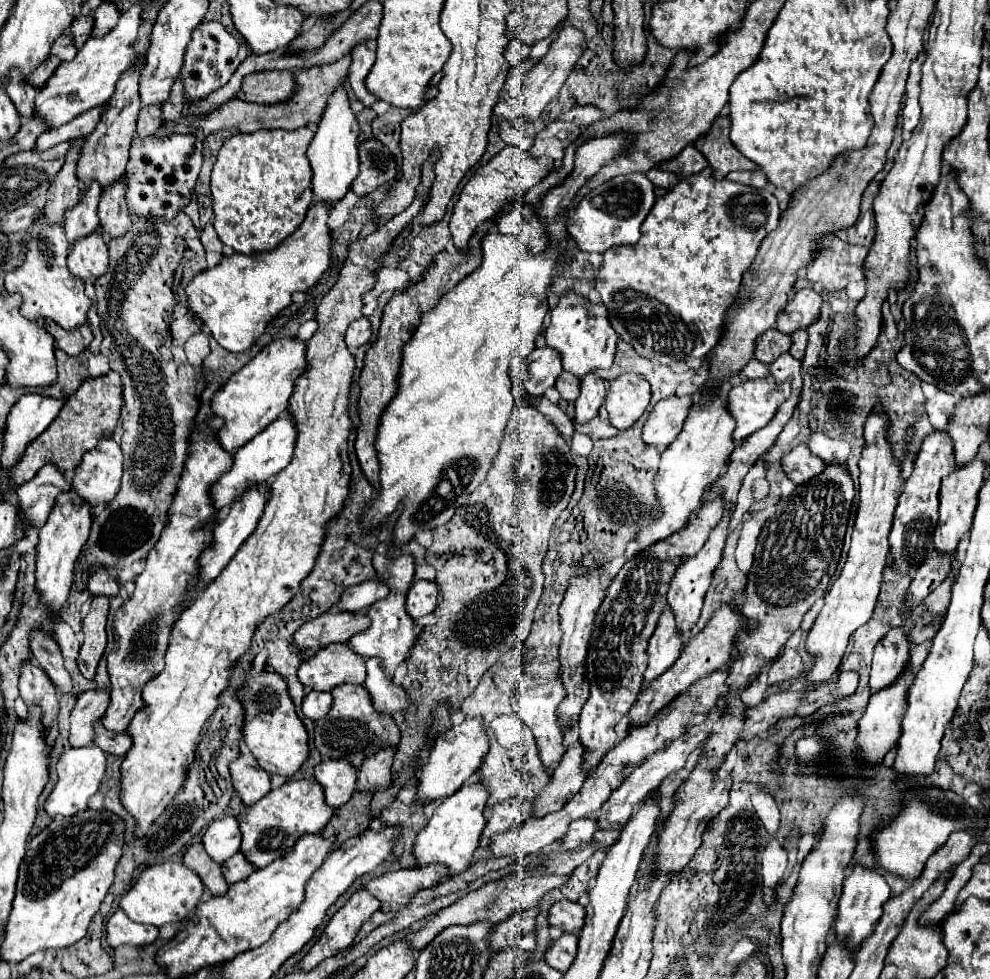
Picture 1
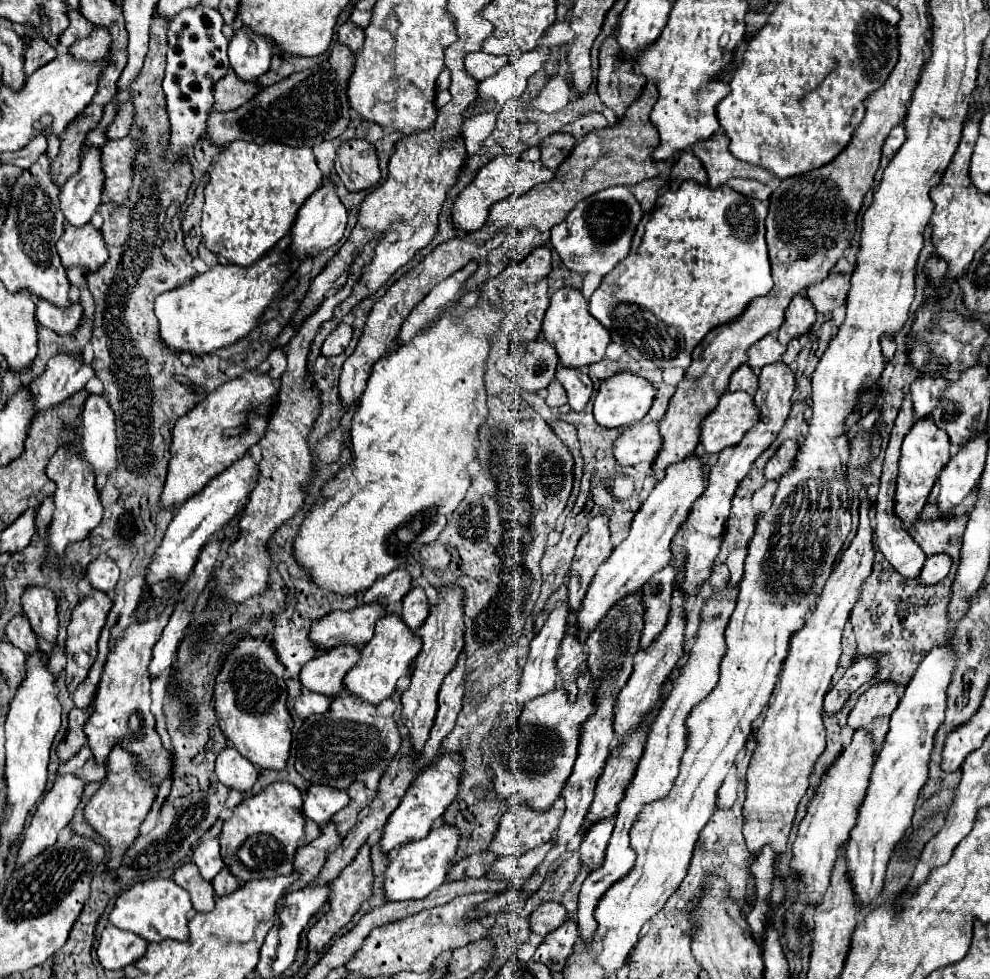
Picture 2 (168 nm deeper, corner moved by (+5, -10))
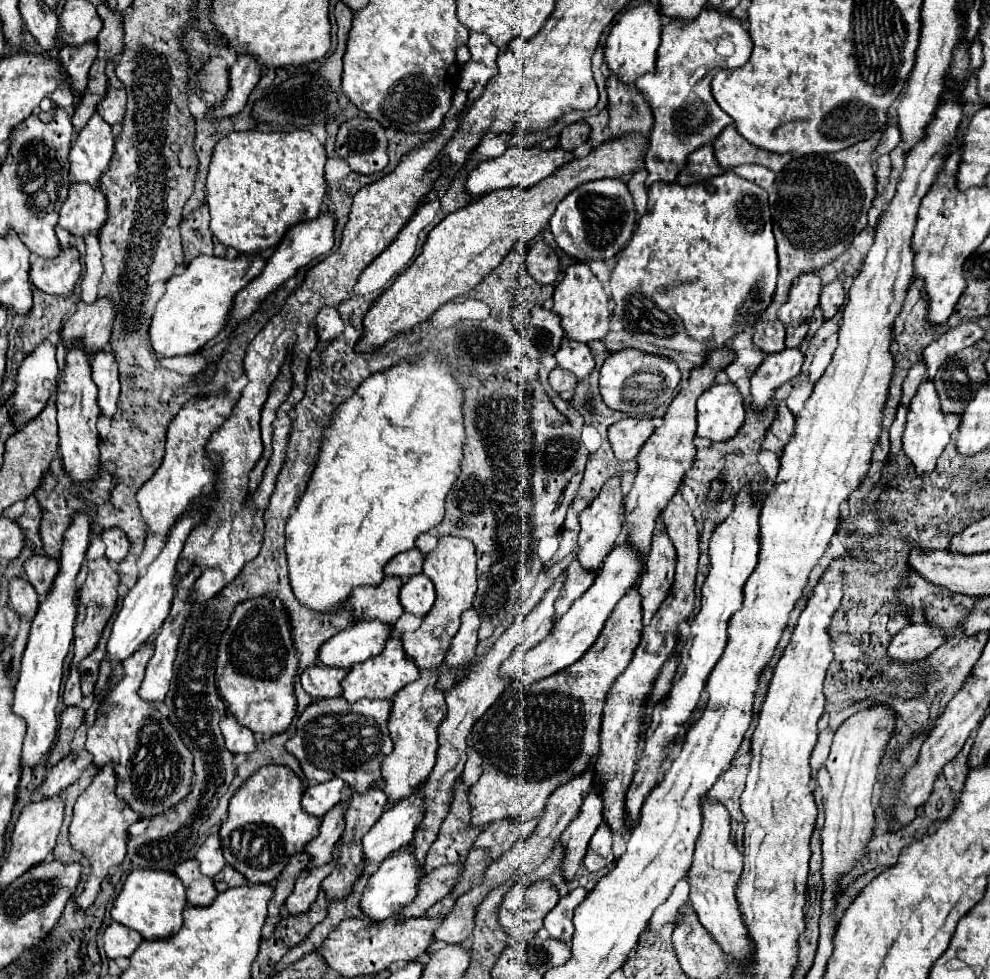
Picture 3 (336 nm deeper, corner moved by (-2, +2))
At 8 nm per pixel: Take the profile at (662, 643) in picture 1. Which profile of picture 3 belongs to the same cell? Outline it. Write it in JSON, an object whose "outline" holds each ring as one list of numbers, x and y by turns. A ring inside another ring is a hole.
{"outline":[[655,533,651,551,647,555,647,573,639,581,639,593,643,597,643,623,649,625,659,605,667,597,673,585,675,573,675,549,667,533]]}

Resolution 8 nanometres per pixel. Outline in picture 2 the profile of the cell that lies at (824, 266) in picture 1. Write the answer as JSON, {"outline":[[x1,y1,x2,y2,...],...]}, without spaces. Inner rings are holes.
{"outline":[[830,271,824,281,806,287,806,295,818,313,830,313,832,309,846,303,848,289,850,289,850,275]]}

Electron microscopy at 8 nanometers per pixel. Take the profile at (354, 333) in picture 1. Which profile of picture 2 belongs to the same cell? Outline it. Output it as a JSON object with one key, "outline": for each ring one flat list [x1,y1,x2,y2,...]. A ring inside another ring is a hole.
{"outline":[[342,323,338,329,334,329,334,331,326,337,326,341,324,341,324,345,322,345,322,355,324,355,324,357,336,357,336,355,344,353,344,349,348,347,352,335,354,335,352,325]]}

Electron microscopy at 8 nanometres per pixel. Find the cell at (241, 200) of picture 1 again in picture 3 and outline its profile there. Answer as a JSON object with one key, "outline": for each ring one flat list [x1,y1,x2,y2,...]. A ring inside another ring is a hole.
{"outline":[[239,131,223,137,215,149,205,179,205,203,211,213,211,231,225,245,241,253,261,253,275,247,287,229,319,215,325,197,325,147,309,131]]}

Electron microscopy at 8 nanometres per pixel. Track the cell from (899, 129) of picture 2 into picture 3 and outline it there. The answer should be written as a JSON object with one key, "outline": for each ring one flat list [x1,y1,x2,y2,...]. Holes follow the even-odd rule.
{"outline":[[889,125,889,127,883,131,881,141,879,141,879,145,877,145,877,149,875,149,875,151,877,151,879,155,891,153,891,151,899,145,899,137,901,137,901,133,899,133,897,125]]}

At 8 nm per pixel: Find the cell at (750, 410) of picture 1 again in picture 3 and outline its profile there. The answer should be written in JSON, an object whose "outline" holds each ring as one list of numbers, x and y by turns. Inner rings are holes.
{"outline":[[733,383,713,385,697,399,697,435,711,441,729,441,745,419,743,397]]}

